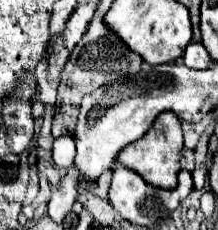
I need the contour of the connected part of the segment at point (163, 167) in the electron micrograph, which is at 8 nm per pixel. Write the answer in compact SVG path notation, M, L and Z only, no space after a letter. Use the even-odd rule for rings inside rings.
M165 112L165 114L159 114L155 118L151 130L143 138L139 138L137 142L125 146L119 152L117 162L131 168L131 170L135 170L137 174L141 174L153 186L173 188L173 186L177 186L177 174L181 170L181 150L183 150L181 122L173 112Z

